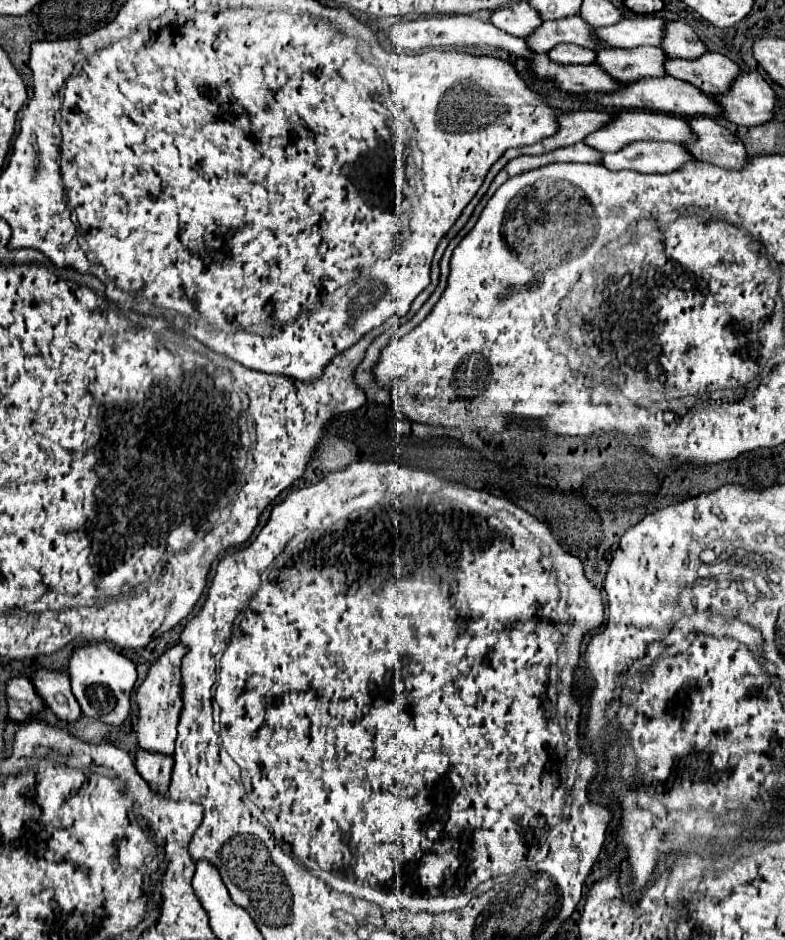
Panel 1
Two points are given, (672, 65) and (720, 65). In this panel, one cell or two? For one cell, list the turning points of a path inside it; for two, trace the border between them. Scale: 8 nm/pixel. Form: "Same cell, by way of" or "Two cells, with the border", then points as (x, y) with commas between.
Same cell, by way of (696, 65)

